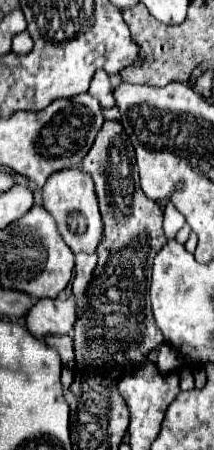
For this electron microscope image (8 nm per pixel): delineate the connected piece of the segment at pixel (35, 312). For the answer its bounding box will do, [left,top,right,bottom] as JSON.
[26,296,76,338]

